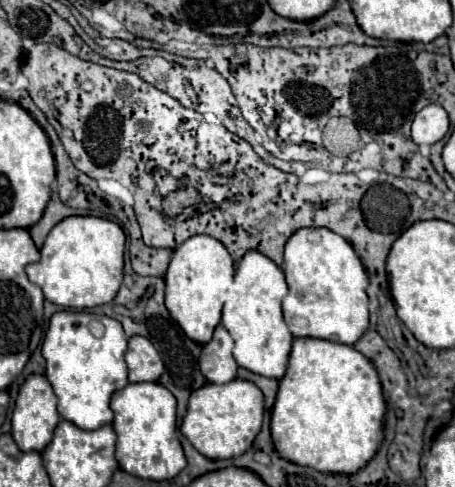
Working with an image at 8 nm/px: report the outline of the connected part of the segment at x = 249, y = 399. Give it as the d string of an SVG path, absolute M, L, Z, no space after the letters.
M236 378L236 380L228 382L228 384L206 384L204 388L200 388L200 392L192 392L192 400L188 400L188 412L184 416L180 432L206 458L212 458L212 460L234 458L234 456L244 454L252 446L256 434L260 432L262 418L264 418L264 398L262 398L262 392L258 390L258 386L254 382Z

